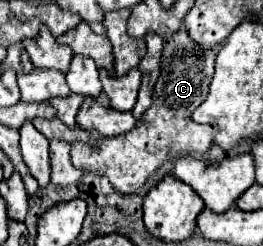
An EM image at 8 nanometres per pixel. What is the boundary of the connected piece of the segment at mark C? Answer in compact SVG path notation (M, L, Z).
M182 26L180 32L174 32L174 36L164 42L160 76L154 84L152 106L138 120L136 128L112 138L100 136L96 146L74 142L72 164L86 172L108 176L118 192L132 194L156 168L160 168L168 160L168 156L174 158L184 154L208 152L216 136L216 124L196 124L190 116L208 96L208 86L214 76L214 60L216 52L212 48L202 50Z

